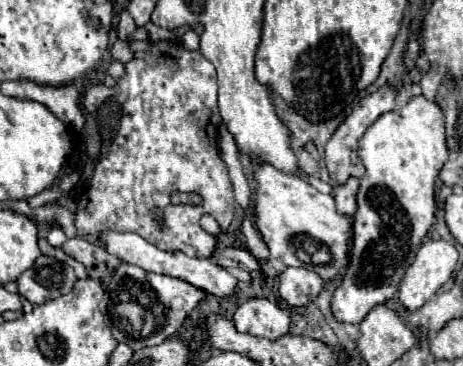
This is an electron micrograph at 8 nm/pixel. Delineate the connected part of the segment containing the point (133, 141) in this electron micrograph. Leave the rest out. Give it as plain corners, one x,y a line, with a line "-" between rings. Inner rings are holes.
137,28
135,42
131,44
135,60
125,64
127,72
115,88
101,84
87,88
83,94
81,106
88,113
94,113
108,97
115,97
121,102
123,114
115,142
109,154
95,166
89,189
83,196
83,202
79,202
79,210
75,214
77,236
97,242
97,232
101,230
137,232
161,250
181,250
191,258
211,258
217,248
217,238
199,226
201,216
215,216
221,230
227,230
235,216
233,186
227,166
219,158
217,128
213,124
213,116
216,116
216,127
222,122
217,108
217,72
201,52
189,52
173,42
145,42
145,38
147,32
-
175,190
197,192
201,196
201,204
171,204
169,196

